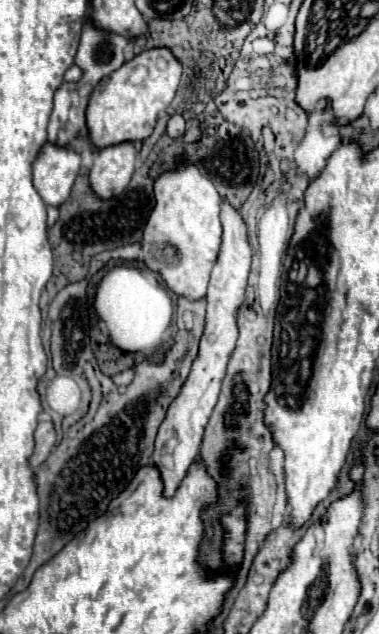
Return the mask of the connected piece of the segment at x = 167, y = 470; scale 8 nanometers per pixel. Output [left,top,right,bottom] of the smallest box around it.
[152,200,250,498]

